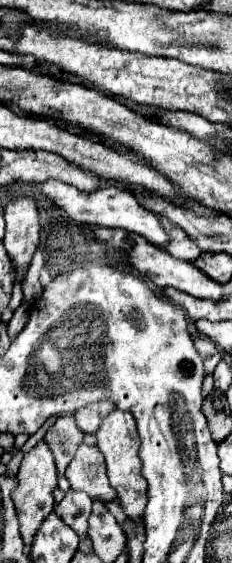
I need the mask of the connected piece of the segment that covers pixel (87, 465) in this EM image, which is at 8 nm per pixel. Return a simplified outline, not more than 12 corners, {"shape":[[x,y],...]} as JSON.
{"shape":[[80,443],[66,469],[72,489],[116,499],[98,447]]}

